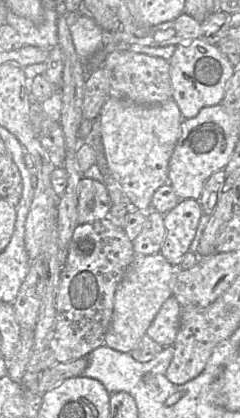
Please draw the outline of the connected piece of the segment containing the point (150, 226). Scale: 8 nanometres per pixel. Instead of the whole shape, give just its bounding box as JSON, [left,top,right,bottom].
[132,210,166,256]

